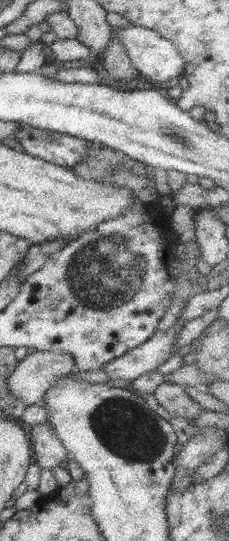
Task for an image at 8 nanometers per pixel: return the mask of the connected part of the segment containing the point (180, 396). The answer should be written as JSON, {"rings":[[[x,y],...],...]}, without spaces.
{"rings":[[[161,383],[152,393],[157,403],[175,417],[196,418],[203,408],[185,393],[183,386],[174,383]]]}

